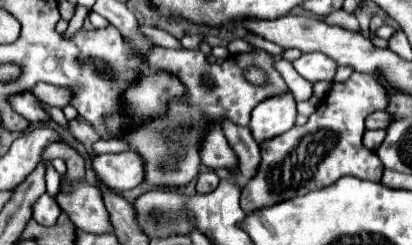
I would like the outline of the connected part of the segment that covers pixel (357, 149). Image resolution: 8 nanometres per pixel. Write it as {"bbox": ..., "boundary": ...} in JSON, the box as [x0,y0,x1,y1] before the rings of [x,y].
{"bbox":[240,73,388,213],"boundary":[[[352,73],[348,81],[334,83],[332,91],[322,99],[316,113],[302,127],[292,127],[290,131],[264,141],[260,145],[262,165],[256,179],[250,179],[242,189],[240,207],[244,213],[268,207],[280,199],[290,199],[294,195],[304,195],[308,191],[332,185],[342,175],[354,175],[358,179],[380,181],[384,165],[380,159],[364,147],[362,135],[366,131],[364,119],[374,111],[384,111],[388,107],[388,93],[378,83],[372,83],[368,75]]]}

